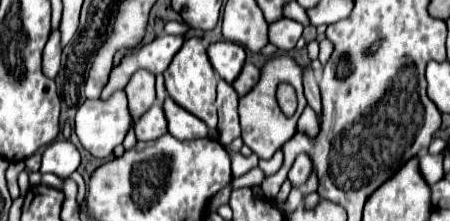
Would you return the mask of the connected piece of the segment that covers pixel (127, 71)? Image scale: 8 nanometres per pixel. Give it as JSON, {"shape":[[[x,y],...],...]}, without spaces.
{"shape":[[[159,36],[153,42],[141,46],[139,50],[133,50],[131,54],[127,54],[121,64],[117,68],[113,68],[107,86],[101,92],[101,100],[107,100],[115,90],[123,90],[125,84],[129,82],[129,78],[145,68],[153,74],[161,74],[167,70],[169,62],[173,60],[173,56],[177,54],[177,50],[183,46],[183,38],[181,36]]]}

